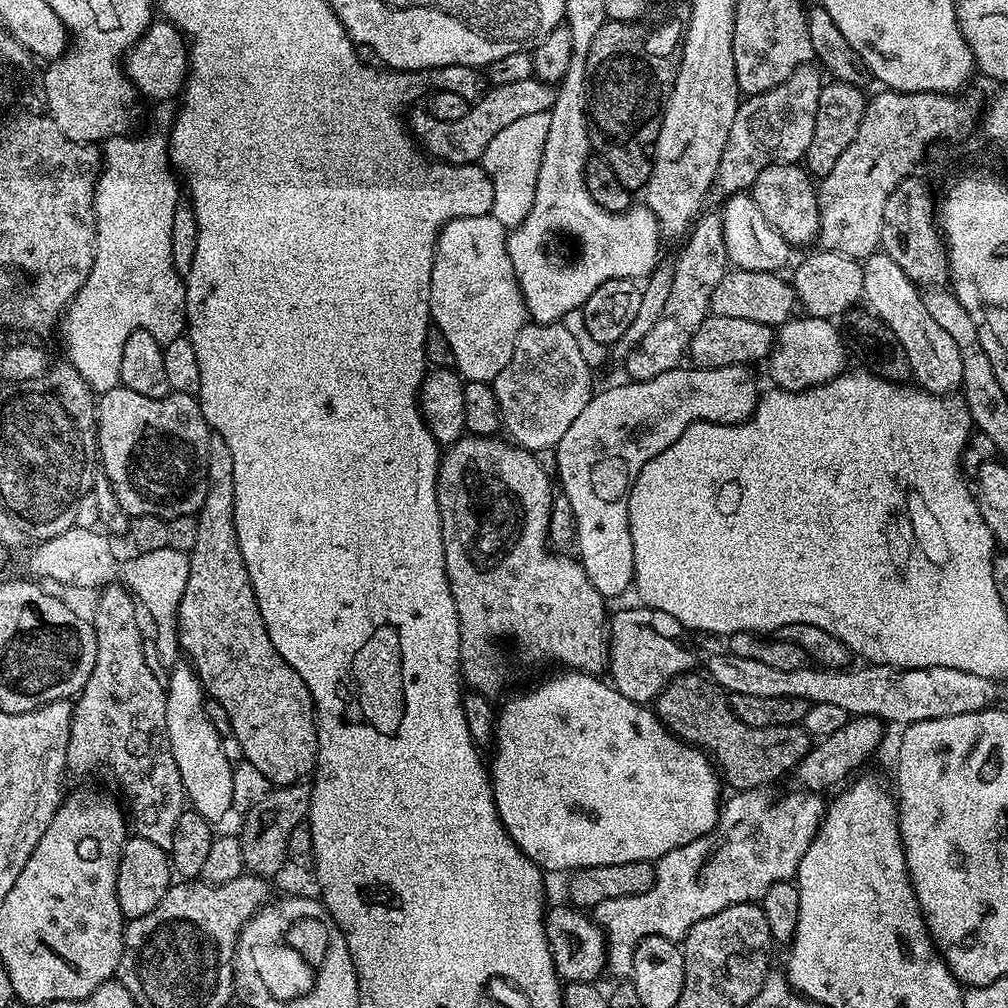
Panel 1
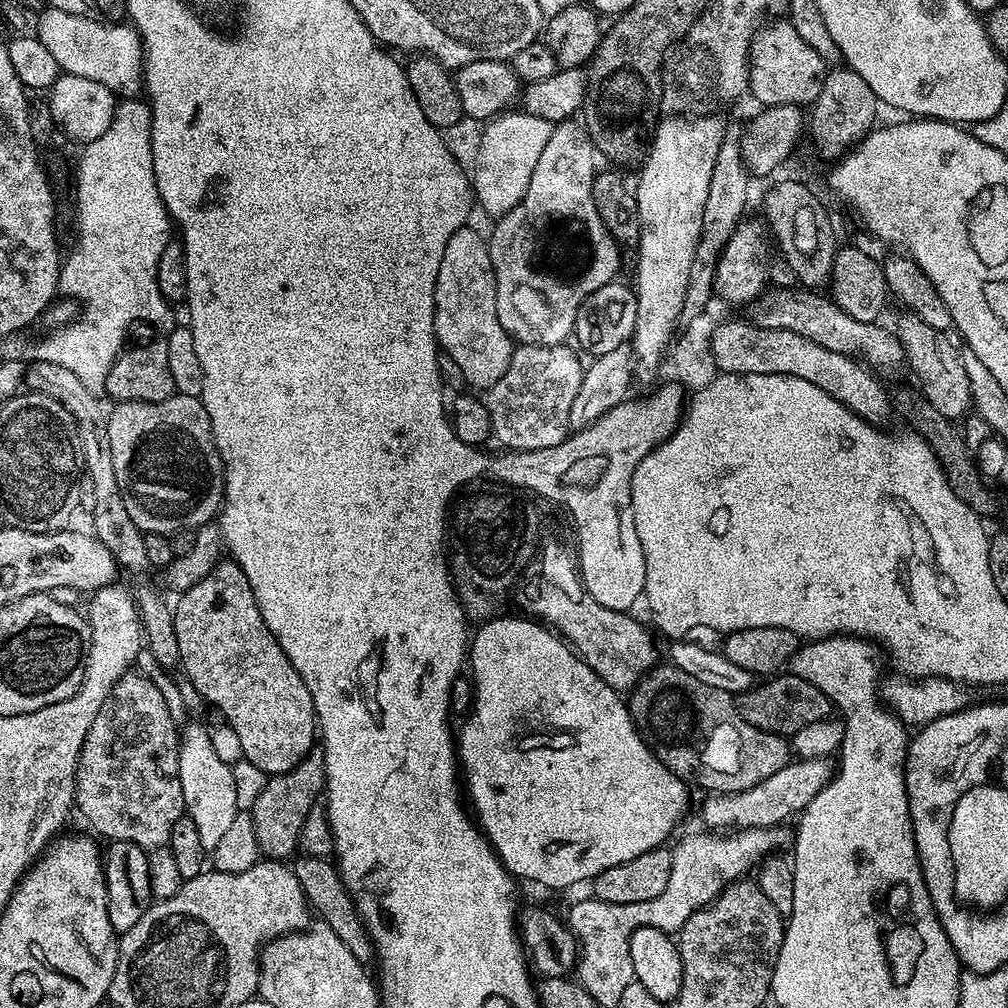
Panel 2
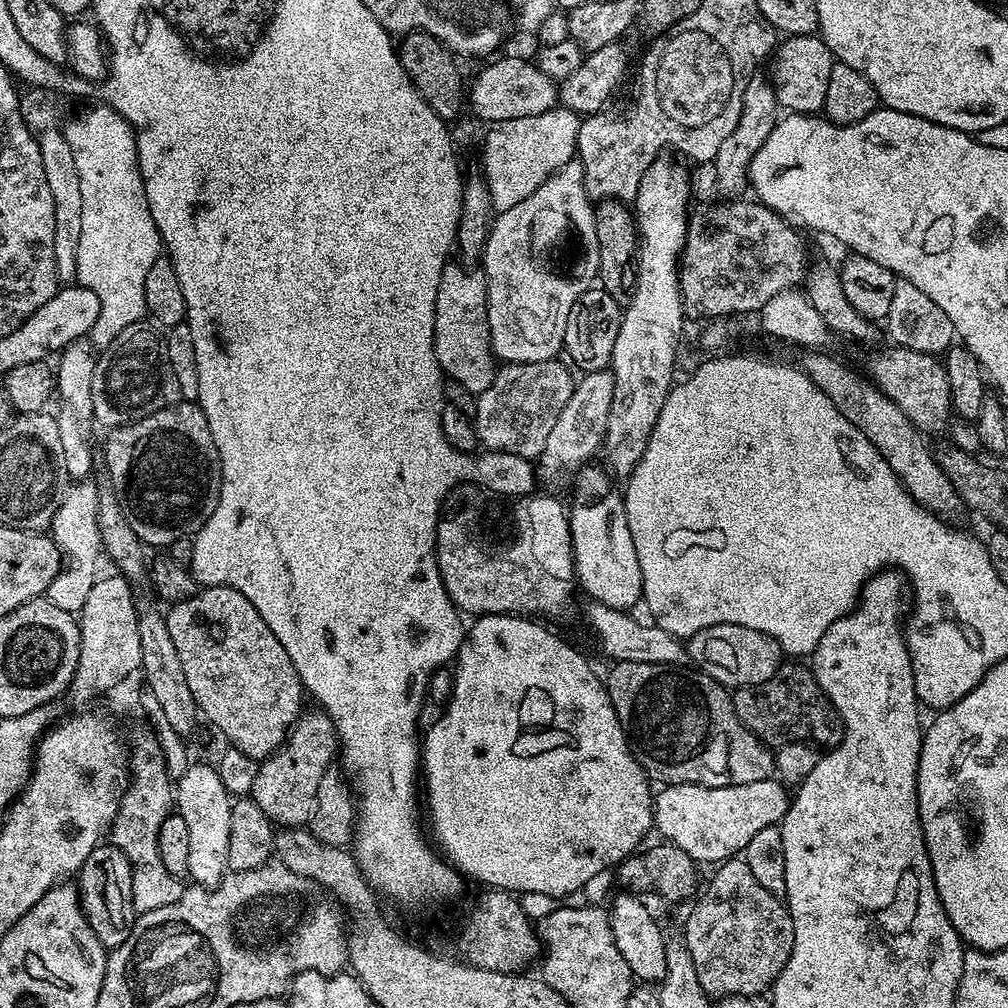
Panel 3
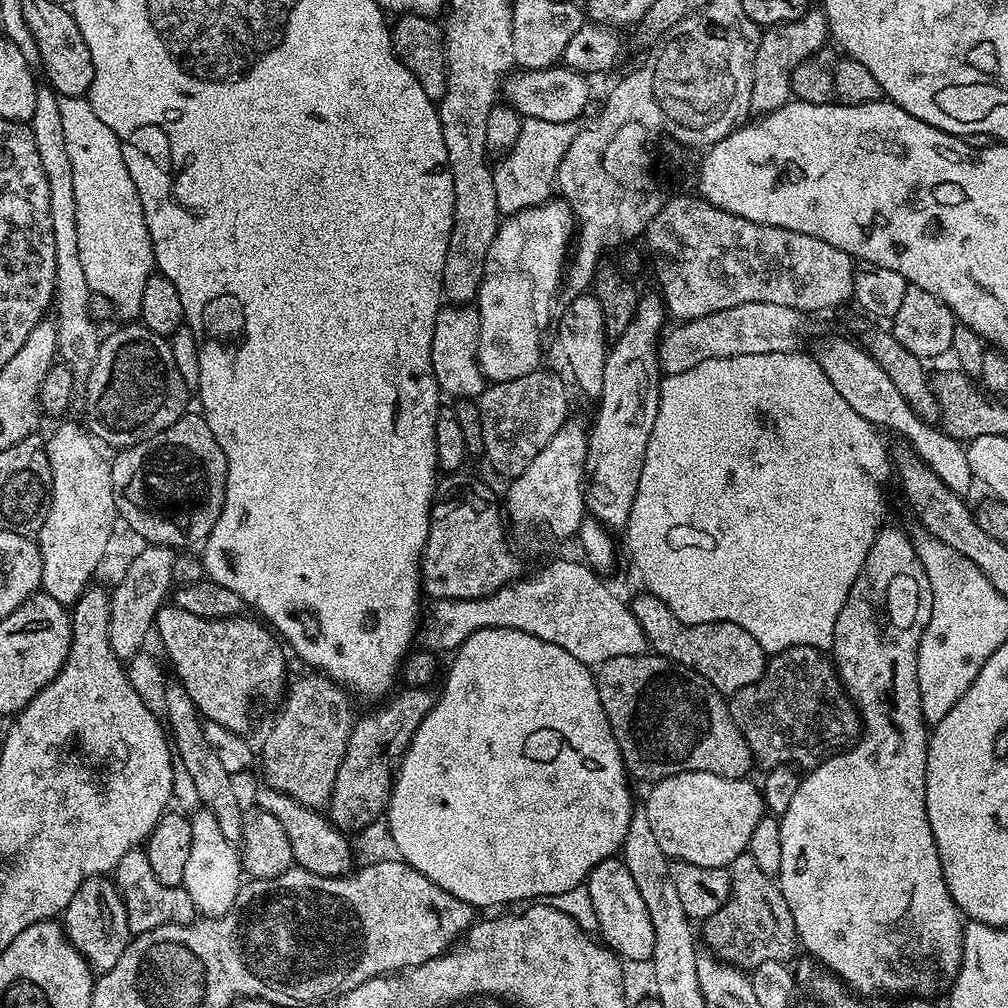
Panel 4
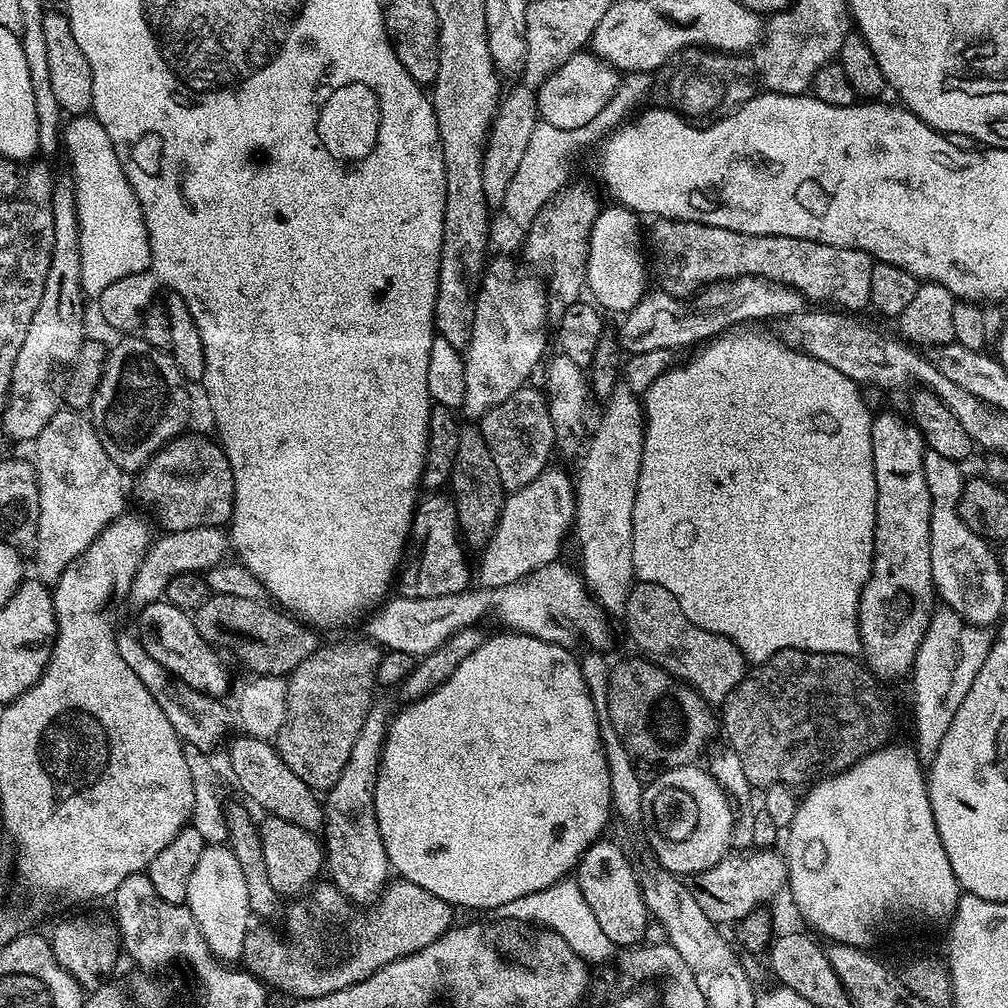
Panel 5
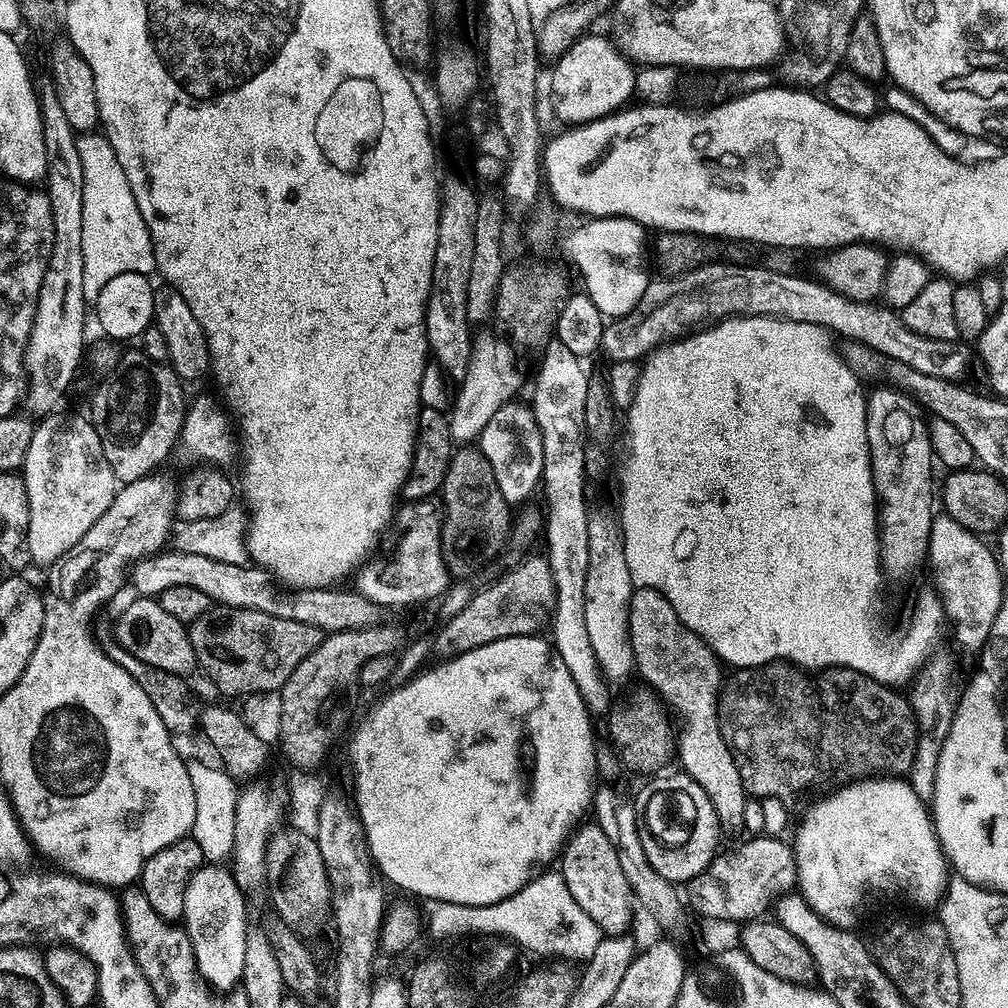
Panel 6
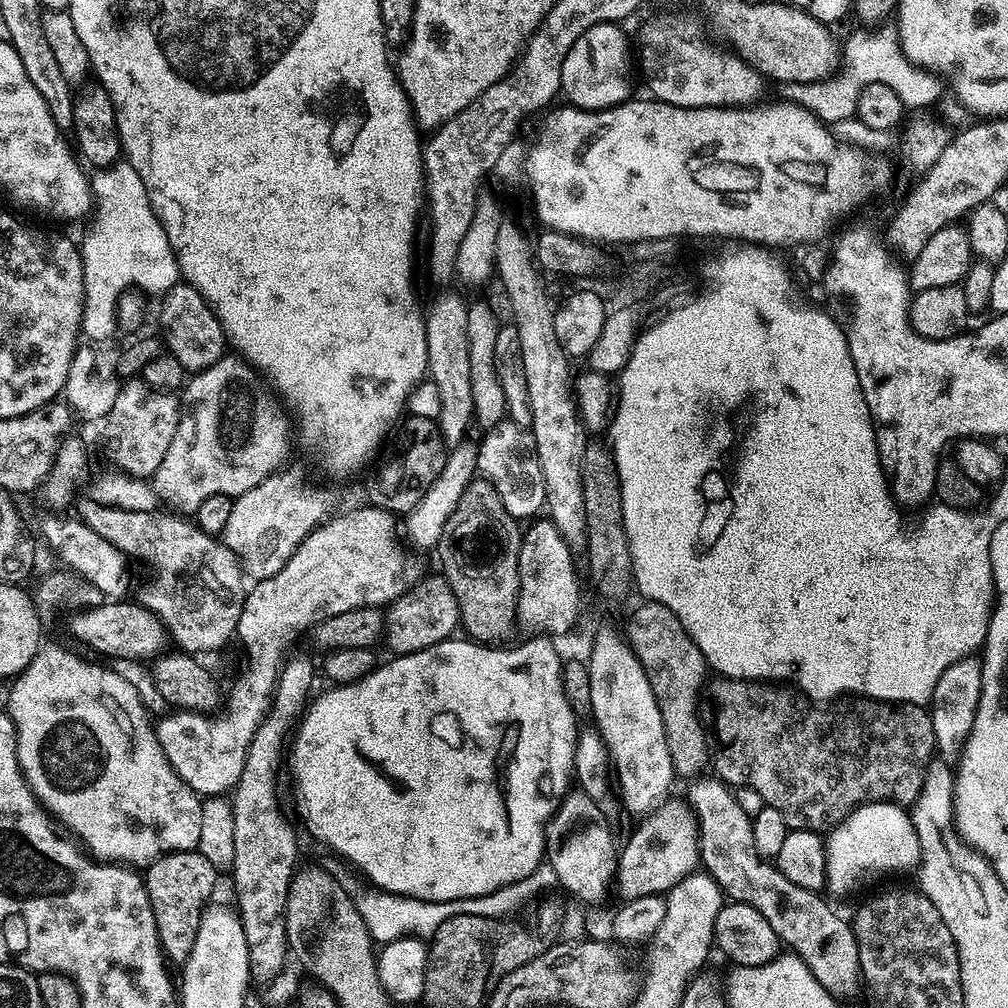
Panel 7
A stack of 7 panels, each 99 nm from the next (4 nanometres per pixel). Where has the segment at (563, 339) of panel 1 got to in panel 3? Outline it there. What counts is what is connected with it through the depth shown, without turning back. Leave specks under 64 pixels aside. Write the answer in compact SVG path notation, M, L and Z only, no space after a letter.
M554 359L504 364L487 390L477 395L476 438L487 451L518 454L527 460L539 458L546 446L546 437L562 408L570 401L573 390L573 369L567 363L560 363L559 359Z

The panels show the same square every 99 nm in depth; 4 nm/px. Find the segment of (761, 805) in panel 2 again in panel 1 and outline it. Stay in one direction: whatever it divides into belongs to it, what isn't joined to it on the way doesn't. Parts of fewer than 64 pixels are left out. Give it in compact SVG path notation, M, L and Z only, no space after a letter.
M876 716L851 717L840 730L813 743L806 758L802 758L802 762L798 762L798 766L794 769L794 777L796 776L797 782L800 783L797 785L809 792L821 794L827 793L827 788L835 789L843 785L849 779L850 772L860 770L855 768L862 767L879 750L880 743L884 740L884 728L885 725Z

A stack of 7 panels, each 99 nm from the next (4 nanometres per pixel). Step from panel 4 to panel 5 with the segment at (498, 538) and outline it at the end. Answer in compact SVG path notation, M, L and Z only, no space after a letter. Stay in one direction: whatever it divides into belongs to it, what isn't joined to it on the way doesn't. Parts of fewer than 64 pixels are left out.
M428 494L416 505L406 555L398 572L399 595L406 598L438 598L442 594L469 591L474 572L468 569L465 545L458 535L456 502L451 495Z

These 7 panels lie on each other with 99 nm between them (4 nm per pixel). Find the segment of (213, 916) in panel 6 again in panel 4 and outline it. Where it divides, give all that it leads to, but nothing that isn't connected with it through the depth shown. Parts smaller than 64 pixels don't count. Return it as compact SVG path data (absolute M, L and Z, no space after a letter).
M196 810L191 813L190 819L190 862L186 862L182 887L186 894L190 894L197 913L208 918L221 916L230 910L242 883L242 865L238 848L228 841L222 830L218 830L218 818L214 818L214 814L206 810Z

